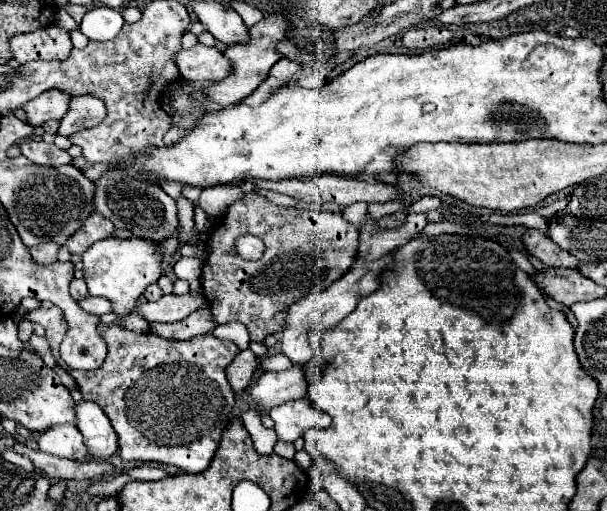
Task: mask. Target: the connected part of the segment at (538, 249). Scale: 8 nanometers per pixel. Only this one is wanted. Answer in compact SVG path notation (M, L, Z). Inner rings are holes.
M527 230L523 238L525 238L525 244L527 244L529 254L533 254L535 258L539 258L545 266L549 266L549 268L571 268L571 270L579 270L581 264L577 262L577 258L573 258L571 254L567 254L565 250L561 250L543 232L539 232L539 230Z

